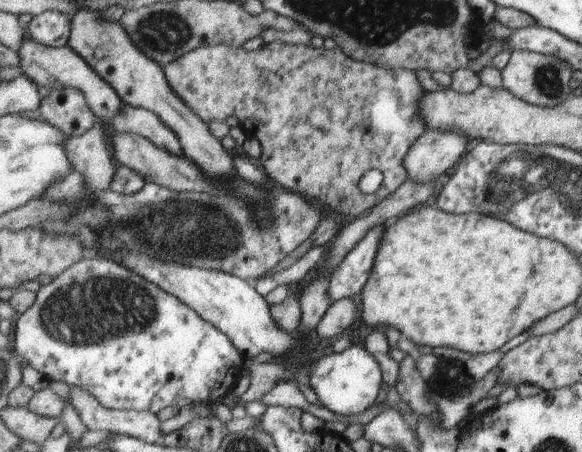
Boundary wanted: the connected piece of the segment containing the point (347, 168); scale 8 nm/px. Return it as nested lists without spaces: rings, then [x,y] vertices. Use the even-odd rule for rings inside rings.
[[[272,41],[271,43],[262,44],[256,51],[248,51],[242,47],[233,47],[226,43],[216,44],[211,42],[181,56],[178,60],[174,60],[174,62],[168,63],[163,69],[167,74],[171,87],[202,120],[209,123],[211,120],[228,120],[228,116],[238,118],[240,121],[239,125],[246,132],[246,135],[256,137],[260,142],[262,153],[257,162],[266,169],[268,178],[276,183],[280,189],[290,189],[303,194],[319,206],[322,206],[327,214],[338,214],[346,221],[350,217],[353,218],[364,214],[370,208],[373,209],[381,200],[387,199],[394,190],[397,190],[396,186],[400,186],[406,180],[407,174],[402,165],[402,160],[407,154],[406,146],[411,146],[416,139],[423,135],[425,130],[423,122],[417,115],[417,100],[422,96],[423,88],[418,86],[418,80],[414,78],[411,69],[389,69],[368,61],[360,62],[360,60],[348,56],[338,46],[327,50],[324,47],[313,48],[312,45],[293,45],[291,43]],[[372,168],[378,168],[378,170],[384,172],[384,184],[382,184],[382,188],[378,192],[373,192],[369,195],[362,194],[362,190],[358,188],[358,183],[363,177],[364,172],[372,170]]]

